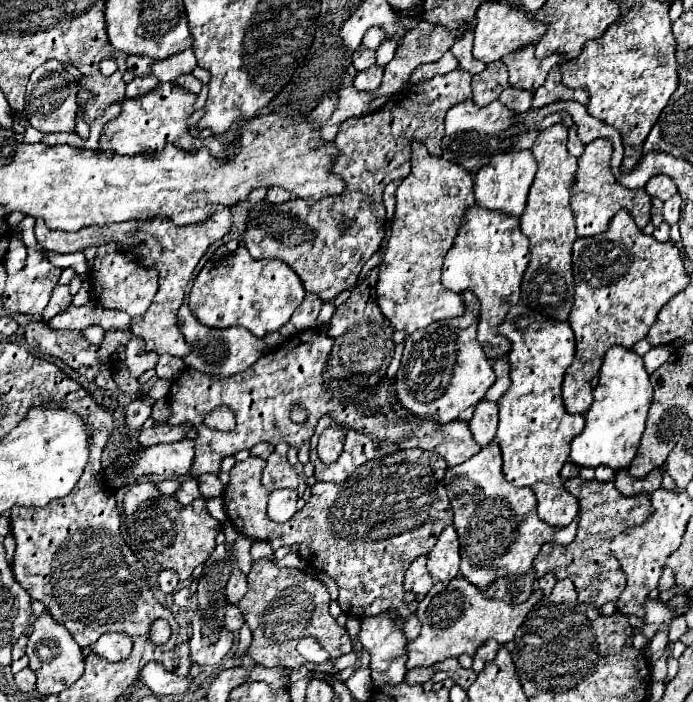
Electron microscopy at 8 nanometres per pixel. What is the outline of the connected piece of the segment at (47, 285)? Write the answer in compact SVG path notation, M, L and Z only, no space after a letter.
M27 248L25 268L9 278L3 290L3 306L9 312L41 314L51 298L59 274L61 270L45 258L43 250Z

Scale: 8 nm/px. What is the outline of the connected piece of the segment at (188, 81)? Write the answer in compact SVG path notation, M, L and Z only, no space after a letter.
M183 74L183 76L179 76L179 78L175 80L175 84L179 84L181 88L187 88L189 92L195 92L195 94L199 94L199 92L201 92L201 86L203 86L193 74Z

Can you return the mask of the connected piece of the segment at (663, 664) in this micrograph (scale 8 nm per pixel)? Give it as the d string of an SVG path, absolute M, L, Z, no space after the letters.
M671 644L665 648L665 652L663 652L663 658L659 658L657 662L653 662L651 664L651 678L653 680L665 680L665 676L667 676L667 658L669 658L669 652L671 652Z

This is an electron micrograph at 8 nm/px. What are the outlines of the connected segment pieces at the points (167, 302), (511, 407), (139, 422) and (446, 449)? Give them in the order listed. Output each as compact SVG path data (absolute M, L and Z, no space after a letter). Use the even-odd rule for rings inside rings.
M219 208L215 210L205 222L201 224L189 224L189 226L155 226L139 222L137 228L81 228L79 232L59 232L51 230L47 238L41 242L45 250L51 252L83 252L89 246L101 246L101 244L113 244L117 242L117 250L125 256L131 256L139 264L143 264L147 270L159 272L159 290L149 306L149 310L137 318L131 320L131 332L145 340L145 348L155 354L171 354L171 356L185 356L189 354L189 346L183 340L183 334L177 328L177 310L183 304L183 298L189 290L189 282L193 276L193 270L205 250L221 240L231 230L231 208Z
M515 304L507 312L505 320L499 326L499 334L505 336L511 342L509 350L509 364L511 364L511 386L509 390L499 398L499 428L495 434L495 442L501 448L503 454L503 474L505 480L513 486L529 486L537 496L537 514L541 520L545 520L551 526L567 526L579 512L579 502L575 496L571 496L563 480L559 476L559 470L569 458L569 438L573 434L579 434L585 426L583 414L569 414L563 406L561 398L561 382L565 376L565 370L571 366L575 356L575 336L567 322L551 320L535 310L527 308L525 304Z
M137 398L125 408L125 420L131 428L139 430L143 426L143 422L149 418L149 412L151 412L149 402L145 402L143 398Z
M311 328L295 334L277 350L263 354L257 360L257 364L253 364L249 370L235 374L227 380L215 380L191 368L183 370L179 378L175 378L171 384L169 420L155 422L153 426L157 428L163 424L191 422L197 428L199 436L195 440L193 476L203 472L217 474L221 458L231 456L243 448L253 448L259 442L267 442L273 446L279 442L287 442L291 448L299 450L313 436L313 430L319 418L323 416L331 416L343 428L353 428L365 436L379 438L381 442L397 444L399 450L421 448L421 450L435 452L441 458L445 458L449 468L463 464L465 460L469 460L481 450L481 446L477 446L477 442L473 440L469 424L465 420L437 424L431 420L417 418L411 412L407 412L407 416L399 416L393 408L395 404L399 404L397 386L395 386L395 380L387 376L375 388L359 388L351 382L351 378L343 378L343 380L333 378L331 382L325 382L323 370L331 358L331 350L333 350L333 338L327 336L323 330ZM221 406L227 406L237 418L235 430L231 432L209 428L203 422L209 412ZM293 406L299 406L307 412L307 420L303 424L291 420Z

